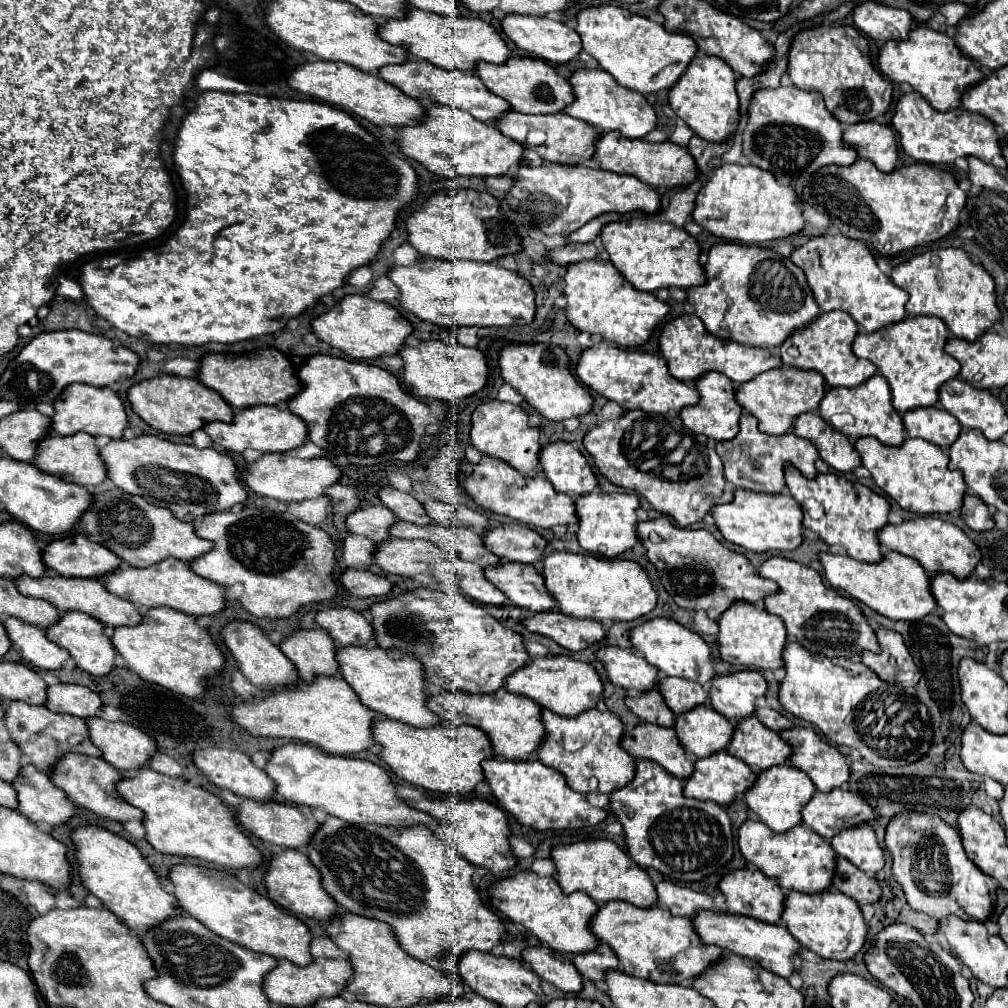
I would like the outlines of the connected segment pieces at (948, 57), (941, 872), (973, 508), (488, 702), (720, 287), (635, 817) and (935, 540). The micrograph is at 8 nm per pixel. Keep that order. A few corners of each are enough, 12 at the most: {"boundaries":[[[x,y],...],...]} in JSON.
{"boundaries":[[[927,26],[889,40],[879,70],[941,112],[985,78]],[[899,814],[885,846],[913,910],[985,922],[999,886],[957,828]],[[965,496],[961,518],[975,532],[995,526],[981,498]],[[441,692],[429,708],[477,726],[497,756],[531,760],[545,740],[541,706],[497,694]],[[769,248],[709,252],[687,302],[725,340],[775,348],[821,312]],[[637,760],[611,794],[631,858],[701,882],[733,860],[723,806]],[[915,518],[879,530],[885,552],[929,576],[971,576],[983,560],[959,526]]]}

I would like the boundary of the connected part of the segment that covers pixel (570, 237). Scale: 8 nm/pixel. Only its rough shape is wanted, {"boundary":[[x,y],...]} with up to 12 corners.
{"boundary":[[616,212],[601,214],[567,234],[565,242],[593,242],[605,224],[619,221]]}

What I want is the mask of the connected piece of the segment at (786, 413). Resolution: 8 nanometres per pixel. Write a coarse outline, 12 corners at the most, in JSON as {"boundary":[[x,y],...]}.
{"boundary":[[783,366],[739,386],[765,434],[817,412],[821,374]]}

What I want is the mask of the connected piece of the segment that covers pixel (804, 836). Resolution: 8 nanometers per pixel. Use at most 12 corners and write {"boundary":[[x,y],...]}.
{"boundary":[[805,824],[739,828],[739,850],[781,888],[831,886],[837,852]]}

